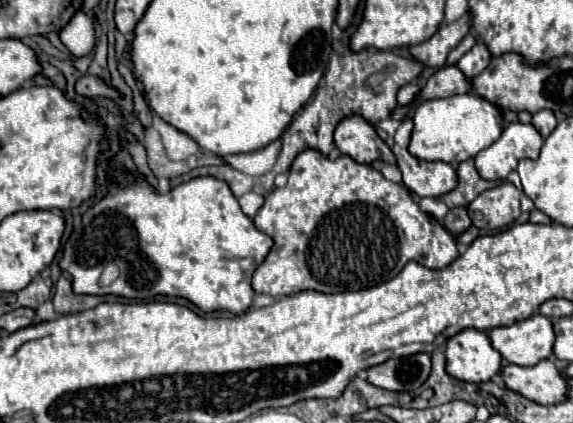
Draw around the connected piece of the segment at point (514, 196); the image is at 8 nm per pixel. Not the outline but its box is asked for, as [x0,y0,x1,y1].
[469,183,521,229]

